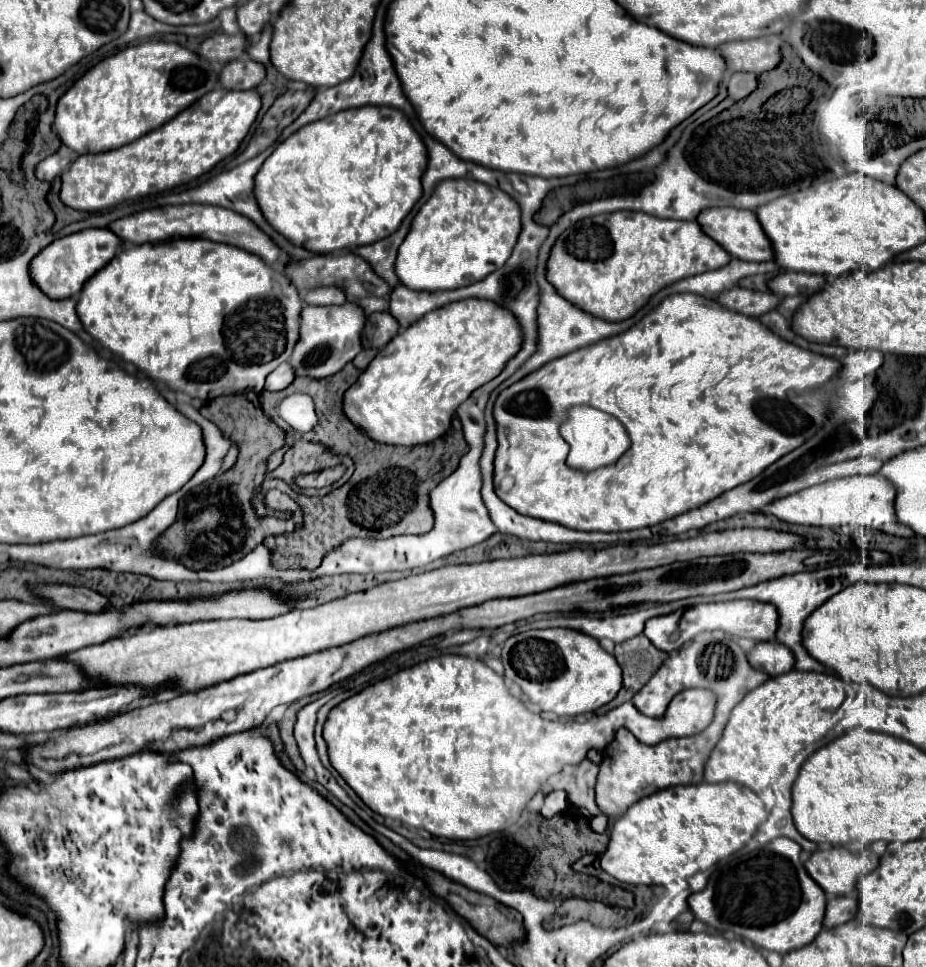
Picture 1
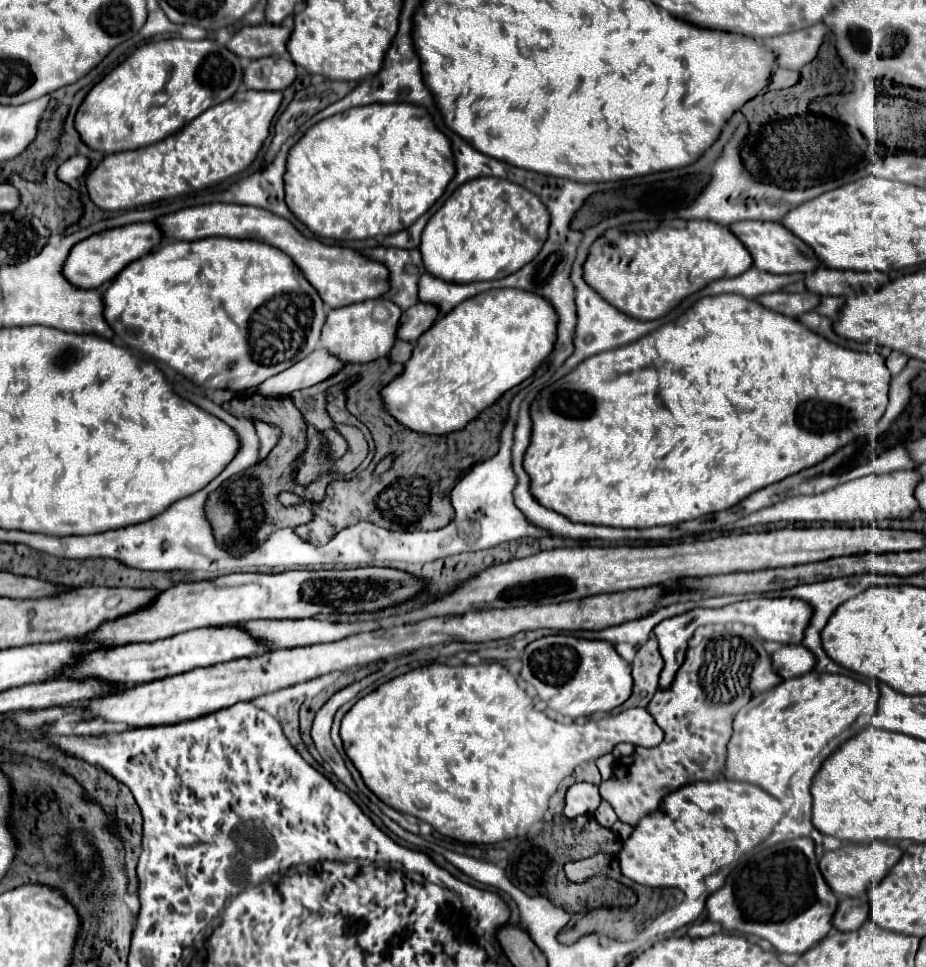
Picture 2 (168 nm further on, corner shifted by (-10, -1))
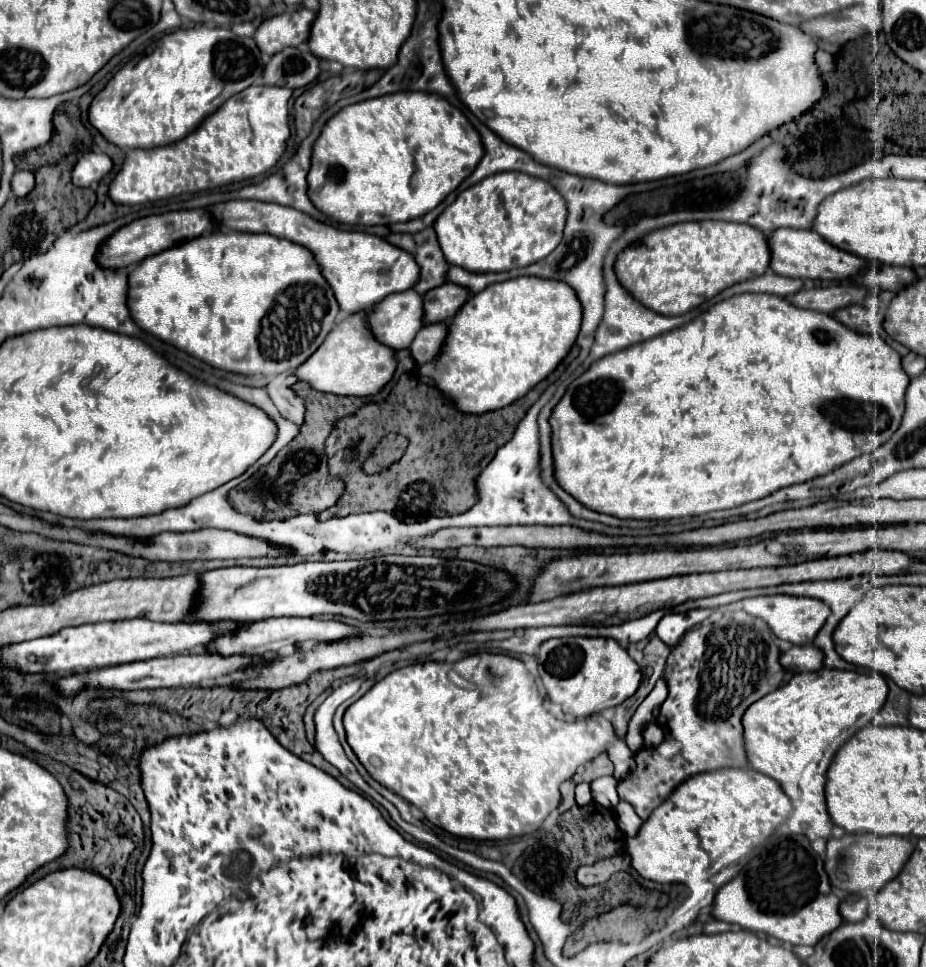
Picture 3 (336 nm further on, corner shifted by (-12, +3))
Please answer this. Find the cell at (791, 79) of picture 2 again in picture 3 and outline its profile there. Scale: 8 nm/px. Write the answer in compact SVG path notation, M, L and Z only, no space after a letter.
M819 49L815 59L817 59L817 65L819 65L819 69L821 69L823 73L831 73L831 71L835 69L835 57L833 57L831 53L827 53L827 51Z

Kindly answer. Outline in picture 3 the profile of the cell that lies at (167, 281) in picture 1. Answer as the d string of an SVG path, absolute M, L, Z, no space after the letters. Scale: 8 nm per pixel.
M221 231L207 233L207 235L201 235L193 241L187 241L183 245L171 247L167 251L161 251L153 257L143 259L143 263L139 263L139 267L129 273L129 301L127 301L127 305L129 305L131 317L135 319L135 323L143 331L187 351L189 355L193 355L213 367L241 373L241 375L279 375L287 369L297 369L301 363L305 363L321 347L321 343L325 341L325 337L333 329L333 323L339 313L339 305L335 301L333 289L325 281L321 267L317 265L313 253L307 247L303 247L299 243L291 243L287 239L279 239L275 235L267 235L267 233L259 235L259 233L239 233L239 231L235 231L235 233L233 231L231 233L221 233Z

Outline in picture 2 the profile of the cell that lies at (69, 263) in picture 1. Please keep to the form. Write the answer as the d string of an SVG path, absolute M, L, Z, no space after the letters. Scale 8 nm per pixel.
M131 223L107 229L79 241L69 251L69 257L65 259L61 273L77 289L97 289L105 281L111 281L125 265L139 259L141 255L147 255L159 241L161 241L161 231L157 229L155 223Z

